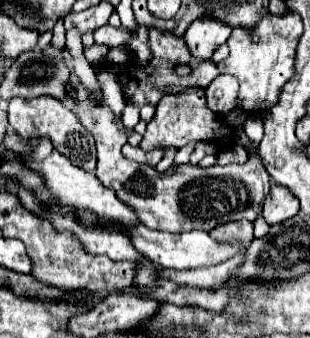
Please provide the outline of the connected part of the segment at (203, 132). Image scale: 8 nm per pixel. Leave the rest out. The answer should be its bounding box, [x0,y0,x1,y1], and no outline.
[141,87,231,151]

